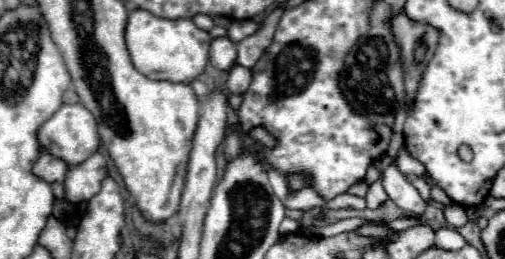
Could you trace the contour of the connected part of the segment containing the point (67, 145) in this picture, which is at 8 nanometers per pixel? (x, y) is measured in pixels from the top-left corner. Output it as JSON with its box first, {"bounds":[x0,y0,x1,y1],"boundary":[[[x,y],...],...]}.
{"bounds":[38,104,100,166],"boundary":[[[62,104],[62,108],[38,130],[38,140],[46,148],[46,152],[62,158],[64,162],[68,162],[68,166],[76,166],[80,162],[84,162],[100,146],[96,120],[94,120],[92,112],[88,108],[84,108],[82,104]]]}

